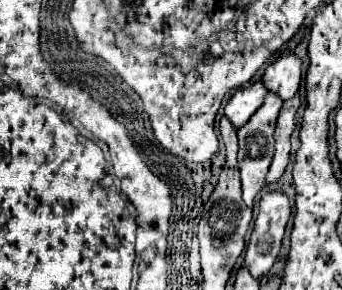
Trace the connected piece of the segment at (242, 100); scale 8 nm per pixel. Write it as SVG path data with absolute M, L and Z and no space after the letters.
M256 81L248 87L238 89L230 97L224 111L230 117L230 121L234 123L234 127L242 127L242 123L246 123L246 119L250 119L250 115L260 107L266 93L268 91L266 91L266 87L262 87L262 81Z

